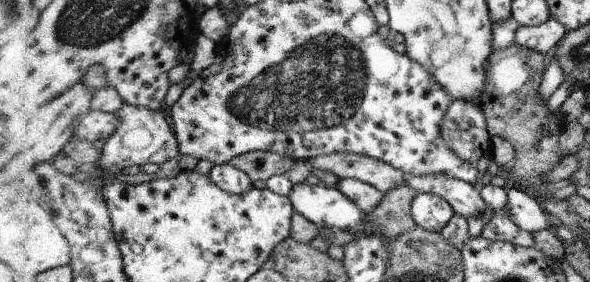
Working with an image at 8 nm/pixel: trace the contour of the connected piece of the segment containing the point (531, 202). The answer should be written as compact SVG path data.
M521 188L507 190L509 218L521 229L534 233L547 229L548 214L538 199Z

